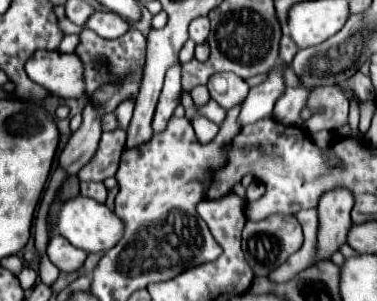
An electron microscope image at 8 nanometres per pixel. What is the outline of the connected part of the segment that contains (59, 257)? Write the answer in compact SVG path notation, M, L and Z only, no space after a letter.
M52 236L50 242L48 242L48 248L46 248L46 256L50 258L50 262L54 266L58 266L60 270L64 272L72 272L72 270L78 270L84 260L86 260L86 252L84 250L78 250L74 246L70 246L62 236Z

